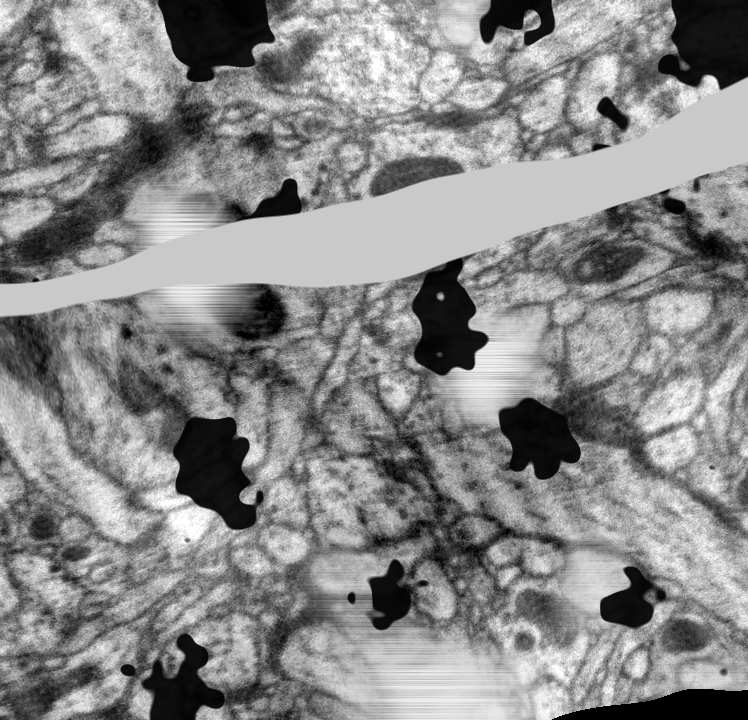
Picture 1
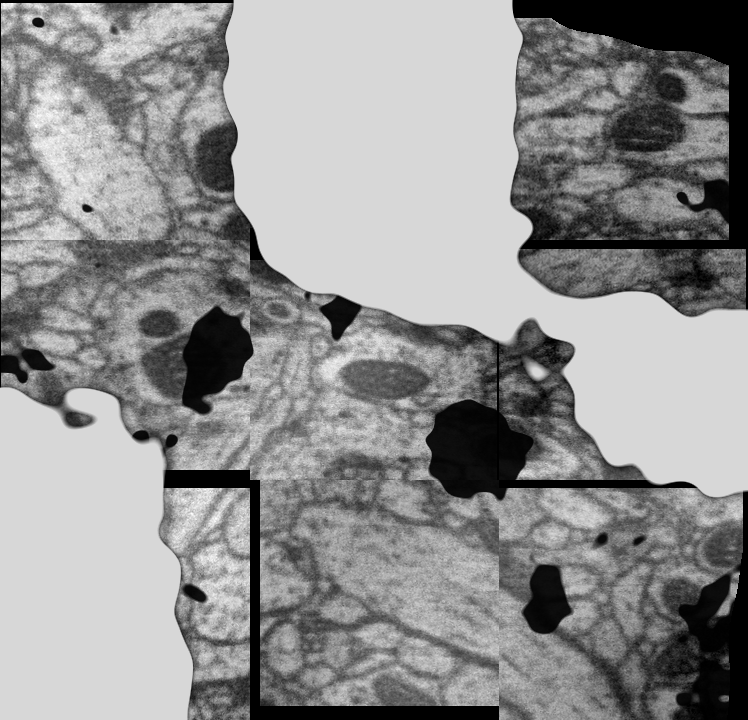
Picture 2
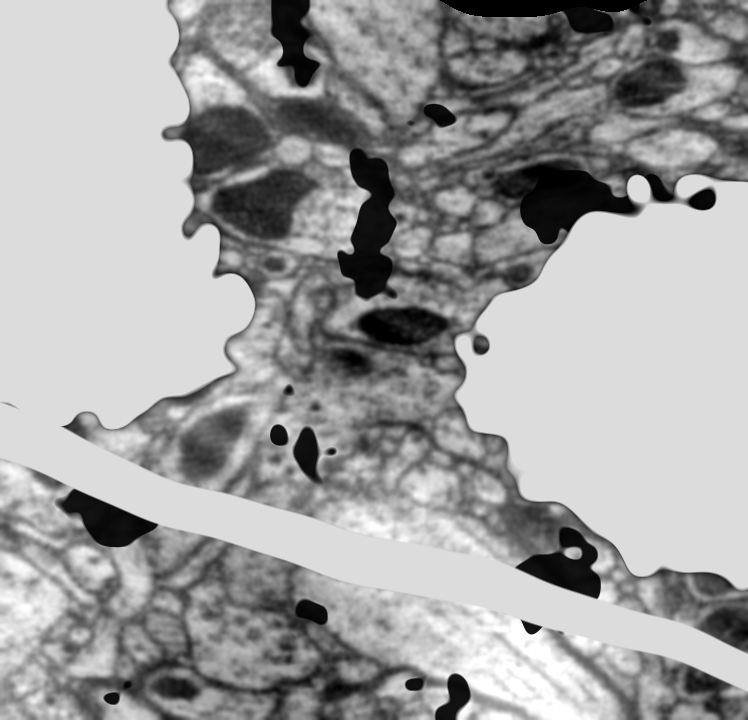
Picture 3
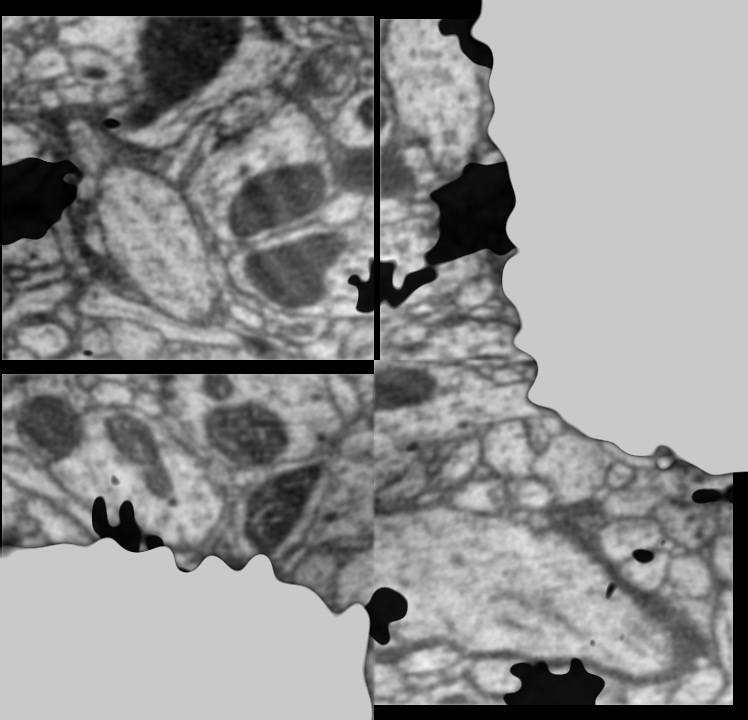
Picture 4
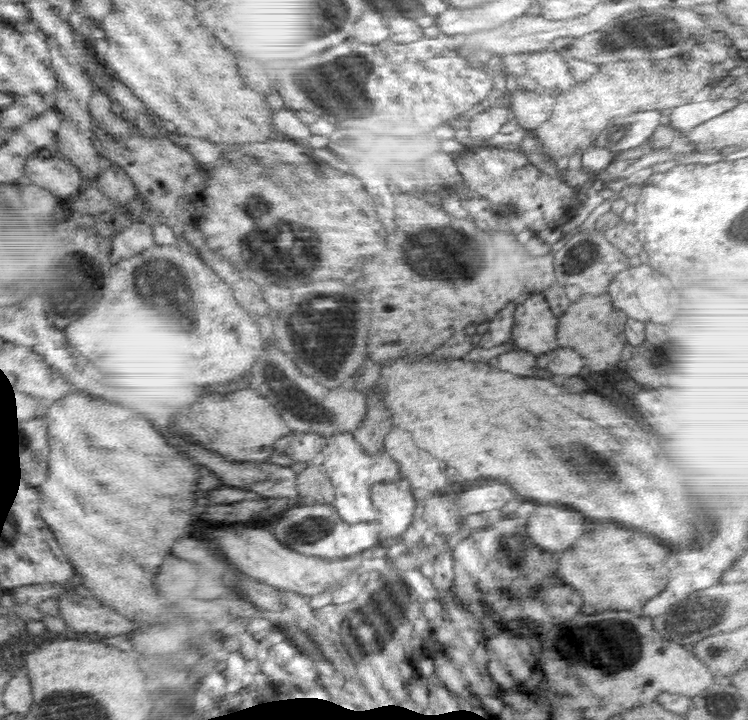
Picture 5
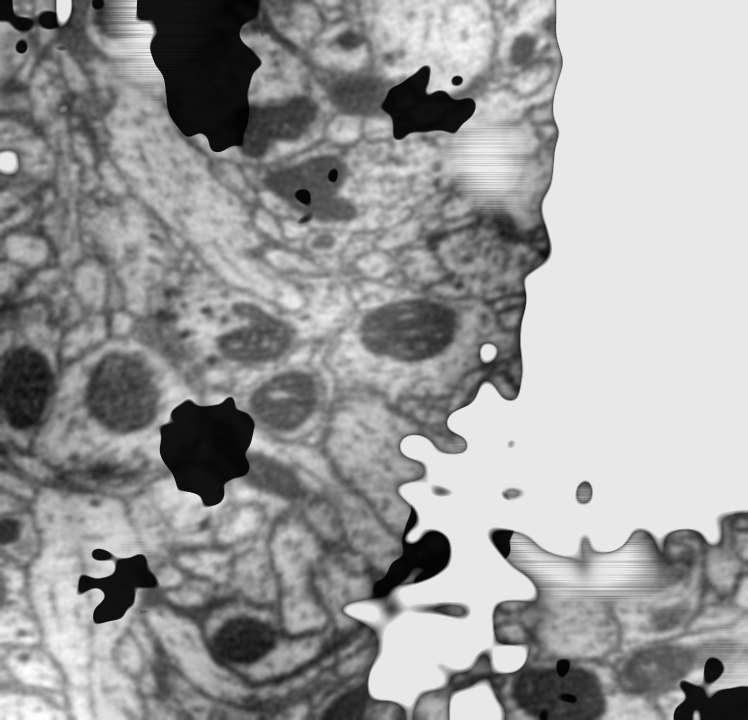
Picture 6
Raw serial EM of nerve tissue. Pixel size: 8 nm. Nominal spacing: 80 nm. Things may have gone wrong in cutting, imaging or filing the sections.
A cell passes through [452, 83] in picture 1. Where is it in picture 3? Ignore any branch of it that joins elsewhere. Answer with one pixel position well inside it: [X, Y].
[414, 243]

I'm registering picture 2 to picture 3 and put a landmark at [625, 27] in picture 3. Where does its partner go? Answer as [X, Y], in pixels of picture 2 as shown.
[619, 64]

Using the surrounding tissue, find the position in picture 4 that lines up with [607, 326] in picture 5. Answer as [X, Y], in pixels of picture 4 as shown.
[586, 461]

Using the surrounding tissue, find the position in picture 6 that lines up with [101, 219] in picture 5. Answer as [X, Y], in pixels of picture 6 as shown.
[66, 303]

